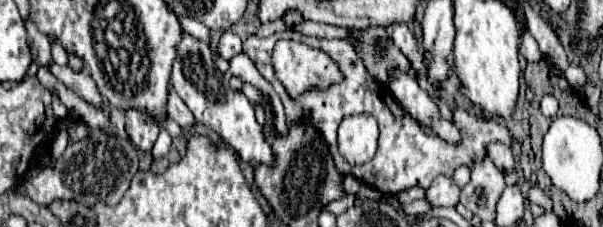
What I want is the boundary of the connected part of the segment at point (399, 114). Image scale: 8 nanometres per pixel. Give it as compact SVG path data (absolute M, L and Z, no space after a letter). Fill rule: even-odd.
M285 30L285 32L277 32L269 38L259 38L259 36L249 36L245 40L243 46L245 54L255 62L257 70L265 76L265 80L269 80L275 88L275 92L281 96L283 106L285 106L285 116L287 116L287 124L295 124L295 122L309 122L313 128L317 128L323 136L323 140L329 146L329 152L335 160L335 166L341 174L355 174L359 180L363 180L367 186L377 188L381 194L385 196L395 196L407 188L413 186L421 186L427 188L437 176L451 176L455 172L455 168L459 166L471 166L471 162L475 162L475 158L483 158L485 156L485 146L489 142L503 142L507 146L511 146L511 134L505 126L501 126L499 122L495 122L493 118L485 118L485 116L477 116L475 112L465 112L455 108L455 124L461 130L463 136L463 144L453 146L447 144L441 138L431 138L425 136L419 122L407 114L389 94L389 90L385 90L373 76L367 74L363 60L359 58L359 54L353 50L353 46L345 40L319 40L319 38L311 38L311 36L303 36L295 30ZM277 40L297 40L297 42L305 42L309 46L327 50L327 54L331 54L331 58L335 58L335 62L339 62L339 66L343 66L343 74L345 80L339 86L331 86L331 90L327 90L327 94L303 94L303 98L299 98L299 102L291 102L291 98L287 98L287 92L283 90L283 86L279 86L279 80L275 78L273 66L271 66L271 50L275 46ZM353 114L371 114L377 118L379 122L379 148L377 154L371 162L367 162L361 168L351 168L351 164L337 152L337 126L345 116L353 116Z

